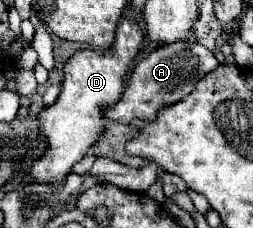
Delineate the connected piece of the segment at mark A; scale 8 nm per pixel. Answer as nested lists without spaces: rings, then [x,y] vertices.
[[[174,42],[162,48],[156,48],[134,66],[130,82],[122,94],[122,100],[112,108],[108,108],[104,116],[112,122],[124,122],[124,124],[134,122],[134,118],[154,120],[156,110],[160,106],[182,100],[186,94],[194,90],[196,80],[204,78],[208,72],[212,72],[218,66],[220,62],[214,58],[214,54],[198,42]]]

